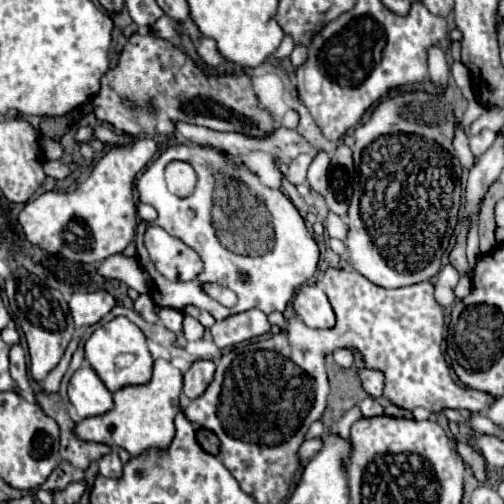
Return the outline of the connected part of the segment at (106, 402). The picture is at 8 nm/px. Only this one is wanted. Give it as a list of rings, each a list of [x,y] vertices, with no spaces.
[[[88,364],[74,372],[68,384],[68,398],[80,418],[98,416],[112,408],[112,394]]]

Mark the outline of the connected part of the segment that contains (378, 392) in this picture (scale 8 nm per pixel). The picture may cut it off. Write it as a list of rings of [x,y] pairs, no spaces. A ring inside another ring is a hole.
[[[356,350],[356,356],[354,356],[354,368],[356,368],[356,372],[358,372],[358,376],[360,376],[360,380],[362,380],[362,388],[372,396],[372,398],[382,398],[382,390],[384,390],[384,378],[382,378],[382,374],[378,374],[378,370],[370,370],[368,366],[366,366],[366,362],[364,362],[364,358],[362,358],[362,354],[358,354],[358,350]]]

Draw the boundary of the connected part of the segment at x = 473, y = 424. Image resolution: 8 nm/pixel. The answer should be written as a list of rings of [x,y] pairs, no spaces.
[[[478,414],[476,418],[470,418],[468,424],[476,434],[500,434],[500,428],[494,422],[490,422],[484,414]]]

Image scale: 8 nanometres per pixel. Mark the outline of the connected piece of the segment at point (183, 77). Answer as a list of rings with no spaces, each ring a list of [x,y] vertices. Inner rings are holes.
[[[152,34],[130,36],[116,68],[102,76],[102,88],[94,96],[92,104],[100,122],[108,122],[116,130],[134,138],[174,134],[176,122],[180,120],[222,132],[242,132],[248,136],[266,136],[274,130],[270,114],[258,108],[252,80],[248,76],[206,76],[182,50]],[[124,98],[134,106],[124,106]],[[148,102],[156,108],[154,116],[140,110],[140,106]]]

